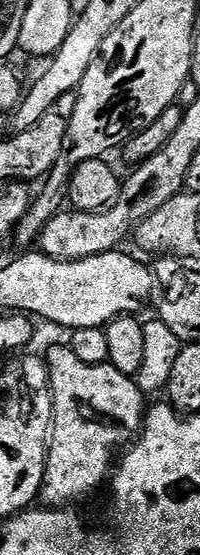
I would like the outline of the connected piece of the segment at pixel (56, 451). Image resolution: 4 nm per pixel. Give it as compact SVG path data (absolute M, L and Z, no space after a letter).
M69 345L48 348L44 362L50 378L54 416L50 422L40 499L51 508L62 509L74 505L77 499L92 494L101 483L103 486L107 482L115 462L114 450L125 448L139 434L148 403L142 400L144 392L131 376L120 373L120 369L109 362L84 365Z

